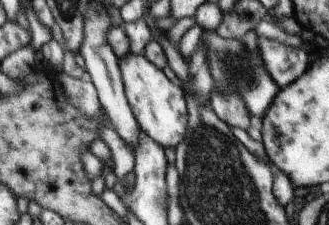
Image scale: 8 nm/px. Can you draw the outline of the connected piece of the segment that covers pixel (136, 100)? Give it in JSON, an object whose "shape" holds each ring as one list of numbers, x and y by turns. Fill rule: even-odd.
{"shape":[[140,54,122,56,119,60,126,99,138,122,139,129,154,138,162,147,177,146,187,132,187,96,185,91,175,85,148,58]]}

